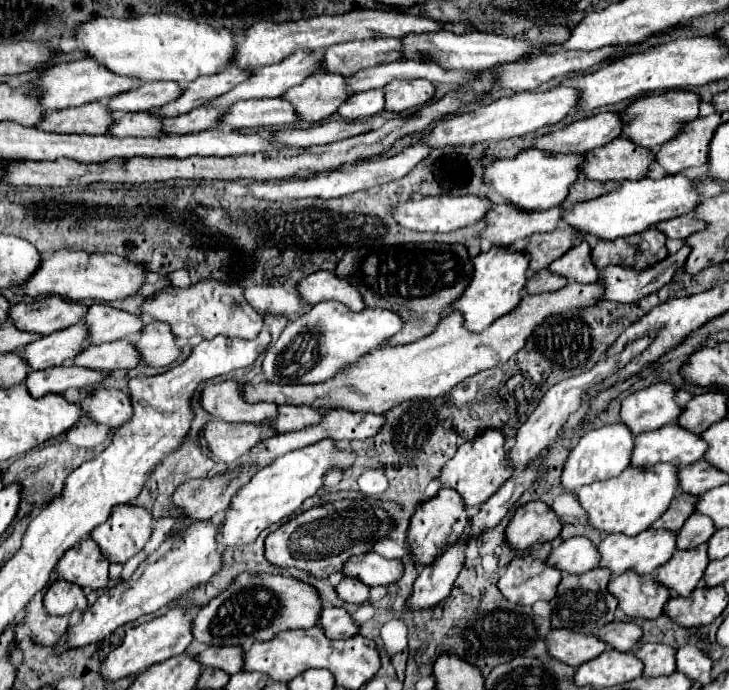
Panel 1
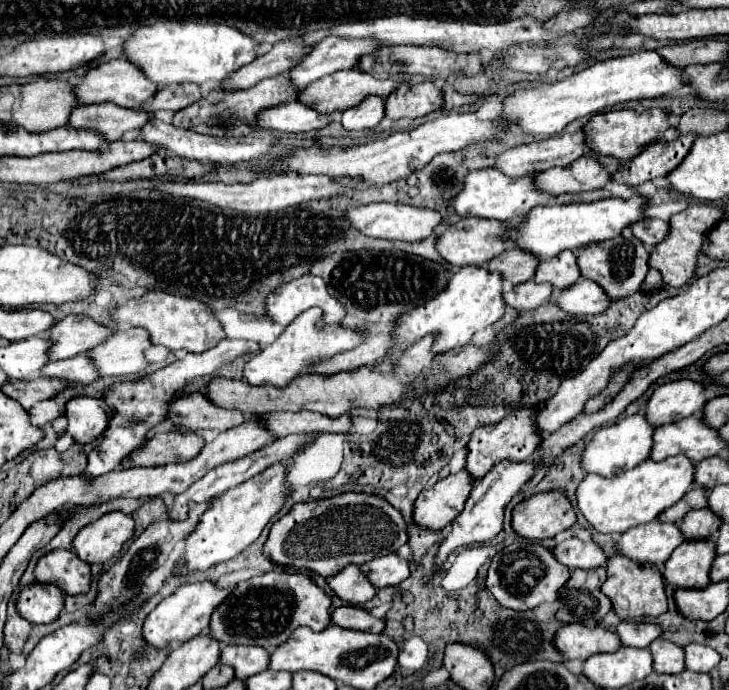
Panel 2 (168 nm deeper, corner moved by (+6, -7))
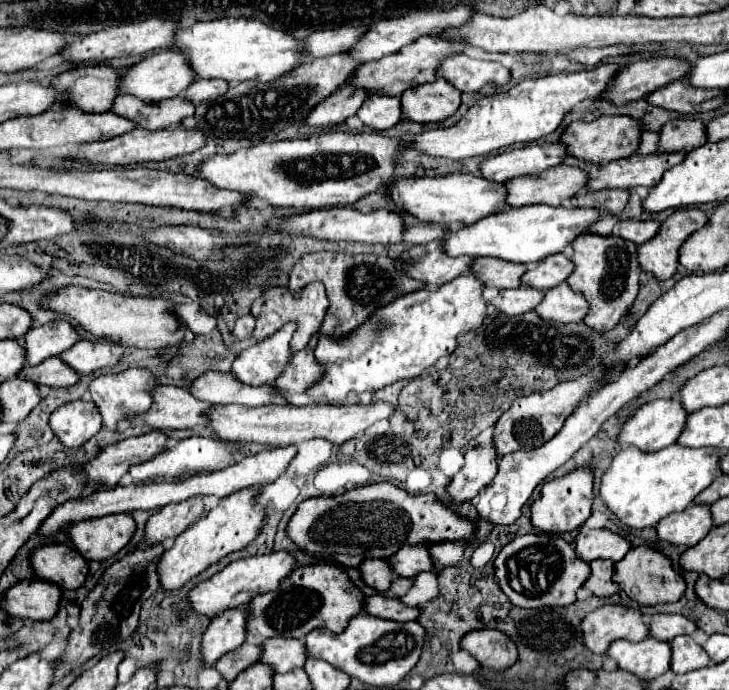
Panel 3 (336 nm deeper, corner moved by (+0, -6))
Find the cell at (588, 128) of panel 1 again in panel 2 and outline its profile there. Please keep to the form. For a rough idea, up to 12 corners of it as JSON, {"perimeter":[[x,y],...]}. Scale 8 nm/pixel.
{"perimeter":[[586,133],[554,135],[504,151],[510,177],[566,167],[588,151]]}

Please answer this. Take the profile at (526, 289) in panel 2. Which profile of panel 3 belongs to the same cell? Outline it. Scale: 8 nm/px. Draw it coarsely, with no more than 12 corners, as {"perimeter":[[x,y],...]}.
{"perimeter":[[530,286],[500,290],[490,304],[504,314],[530,312],[544,296]]}

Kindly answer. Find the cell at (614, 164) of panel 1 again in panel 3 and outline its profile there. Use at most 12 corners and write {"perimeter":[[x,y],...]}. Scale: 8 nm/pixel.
{"perimeter":[[566,164],[504,182],[506,204],[558,206],[588,178]]}

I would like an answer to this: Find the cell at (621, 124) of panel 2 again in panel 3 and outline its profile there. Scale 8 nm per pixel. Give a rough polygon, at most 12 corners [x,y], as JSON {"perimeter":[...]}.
{"perimeter":[[630,116],[572,122],[560,142],[592,164],[630,156],[642,124]]}

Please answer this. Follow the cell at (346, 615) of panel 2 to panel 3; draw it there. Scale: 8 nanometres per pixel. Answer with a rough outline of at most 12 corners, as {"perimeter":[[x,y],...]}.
{"perimeter":[[384,594],[366,598],[364,610],[396,622],[416,620],[418,608]]}

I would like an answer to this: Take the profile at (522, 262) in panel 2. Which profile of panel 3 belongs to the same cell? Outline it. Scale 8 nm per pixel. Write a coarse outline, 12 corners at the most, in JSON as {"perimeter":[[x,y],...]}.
{"perimeter":[[476,258],[470,272],[486,288],[518,288],[526,266]]}

